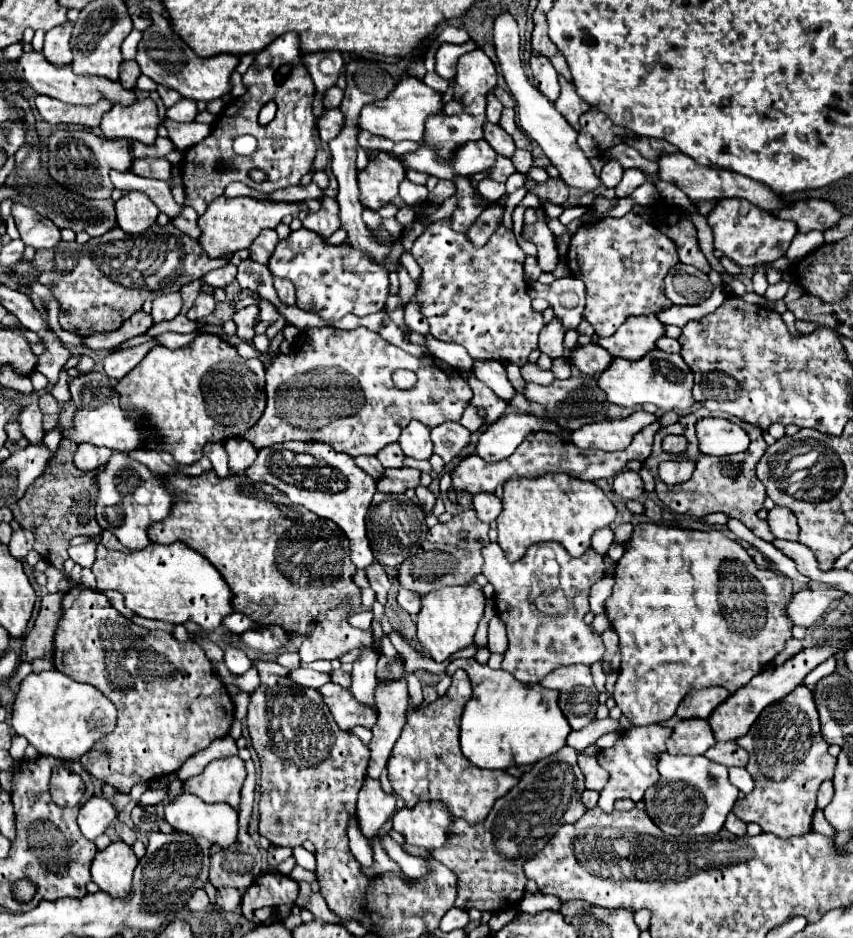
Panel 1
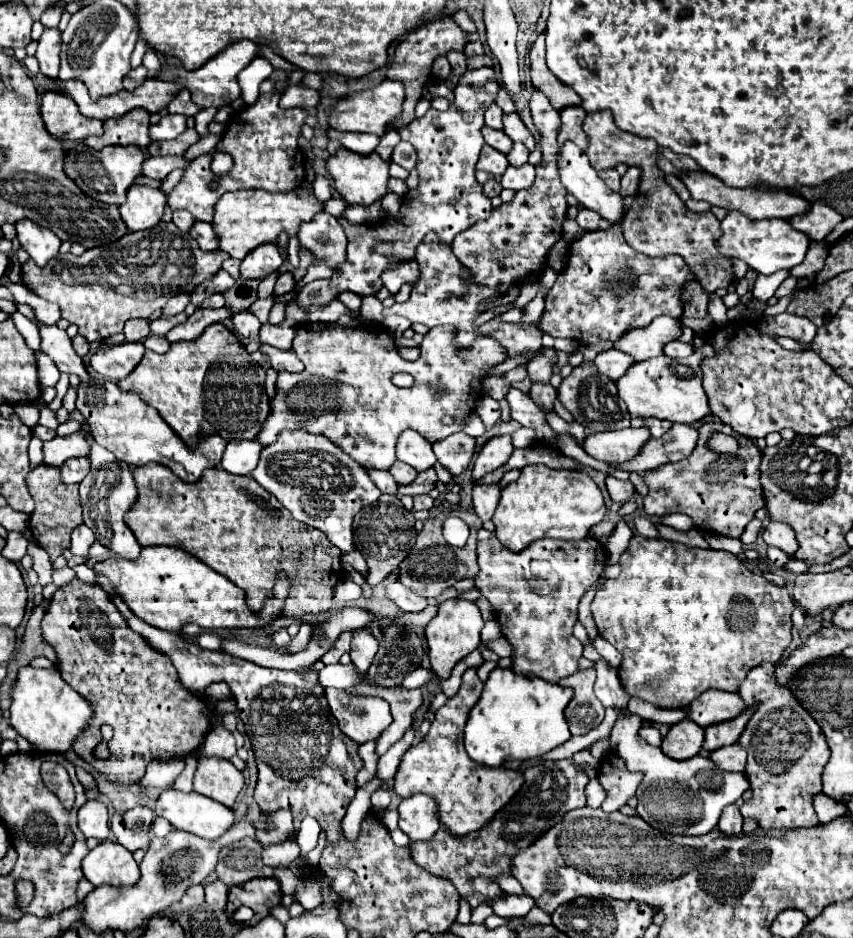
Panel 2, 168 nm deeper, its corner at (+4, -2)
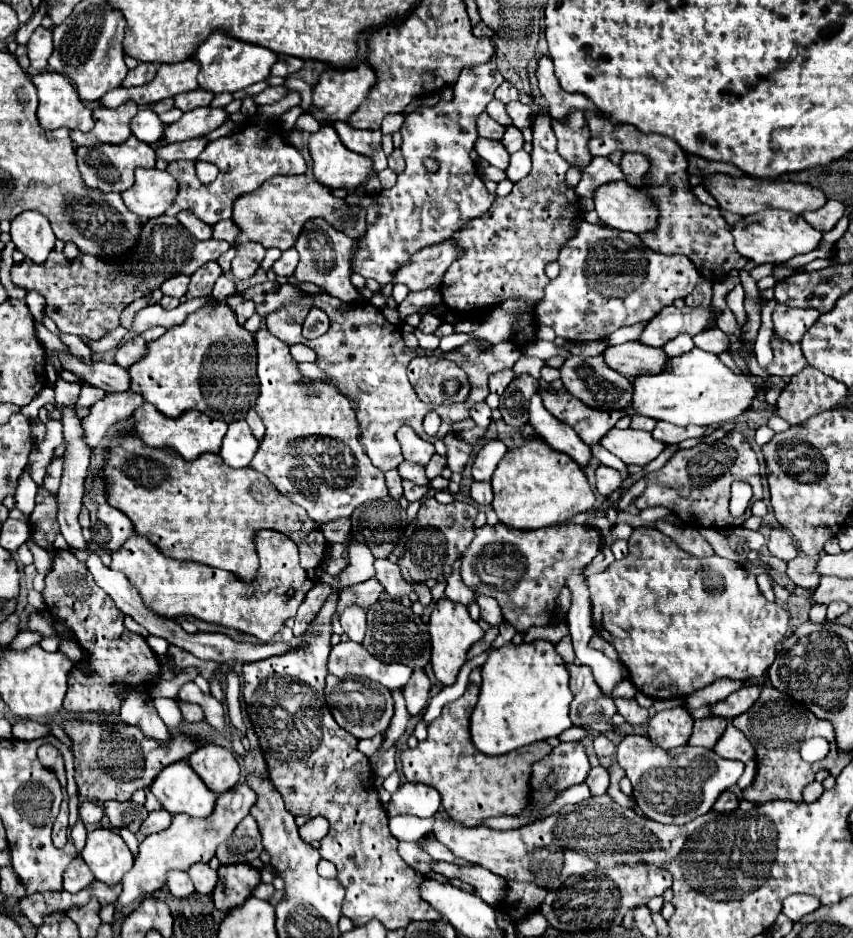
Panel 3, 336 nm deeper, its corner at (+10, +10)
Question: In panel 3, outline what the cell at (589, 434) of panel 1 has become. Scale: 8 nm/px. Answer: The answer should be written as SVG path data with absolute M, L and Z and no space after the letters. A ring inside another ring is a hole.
M610 429L600 445L620 457L626 465L648 465L664 451L664 443L654 441L650 433L636 429Z

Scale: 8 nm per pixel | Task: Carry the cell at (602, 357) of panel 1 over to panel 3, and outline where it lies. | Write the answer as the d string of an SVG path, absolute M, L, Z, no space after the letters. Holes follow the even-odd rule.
M622 343L622 345L608 345L602 353L608 367L626 375L628 379L640 373L654 373L666 367L666 353L656 347L648 347L642 343Z

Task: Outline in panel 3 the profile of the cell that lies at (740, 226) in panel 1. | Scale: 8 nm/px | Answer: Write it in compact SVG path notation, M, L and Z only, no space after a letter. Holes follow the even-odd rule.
M778 209L758 211L754 213L754 217L742 217L732 225L732 235L736 241L736 251L746 259L754 261L756 265L780 263L780 261L788 261L794 255L814 251L818 241L822 239L822 233L810 227L802 219L802 215L794 215L792 211L778 211Z

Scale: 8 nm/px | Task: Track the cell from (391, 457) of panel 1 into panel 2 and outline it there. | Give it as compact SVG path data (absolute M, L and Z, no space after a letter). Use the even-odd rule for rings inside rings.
M396 461L394 465L392 465L392 477L400 483L400 485L408 485L408 483L412 483L414 479L416 479L416 471L412 471L412 467L408 467L408 465L404 465L402 461Z

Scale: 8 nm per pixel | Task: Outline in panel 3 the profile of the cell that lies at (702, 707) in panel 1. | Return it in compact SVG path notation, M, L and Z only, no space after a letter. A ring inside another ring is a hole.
M750 685L750 687L742 687L734 693L730 693L726 699L712 703L710 705L710 713L718 715L718 717L726 717L732 719L744 711L748 711L752 707L752 703L758 699L760 687L758 685Z

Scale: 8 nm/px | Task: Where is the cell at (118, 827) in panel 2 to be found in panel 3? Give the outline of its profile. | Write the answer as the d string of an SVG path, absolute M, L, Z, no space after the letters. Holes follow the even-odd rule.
M164 809L150 813L148 819L142 823L142 827L140 827L140 831L138 831L140 837L146 837L146 835L150 835L150 833L156 833L156 831L166 829L166 827L170 825L170 819L172 819L172 815L170 815L168 811L164 811Z

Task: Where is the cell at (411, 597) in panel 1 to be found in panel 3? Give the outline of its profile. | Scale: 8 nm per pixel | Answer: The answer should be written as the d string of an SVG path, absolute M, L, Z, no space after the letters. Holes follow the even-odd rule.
M378 559L374 563L376 567L376 579L384 585L386 593L390 597L404 597L404 595L410 595L410 593L416 593L418 595L418 601L422 605L428 605L432 601L430 597L430 589L424 585L424 583L410 583L402 577L402 571L396 563L388 561L388 559Z

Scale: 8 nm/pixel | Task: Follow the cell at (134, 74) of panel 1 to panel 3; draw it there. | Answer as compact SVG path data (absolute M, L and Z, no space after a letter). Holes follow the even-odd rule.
M138 63L138 67L134 67L134 69L128 71L128 75L126 75L126 79L124 79L122 85L124 87L144 85L144 83L148 83L154 77L156 69L158 69L158 63Z

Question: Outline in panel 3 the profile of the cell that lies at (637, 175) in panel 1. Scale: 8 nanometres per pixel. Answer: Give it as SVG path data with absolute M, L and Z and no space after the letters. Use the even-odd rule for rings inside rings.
M624 153L620 167L622 167L622 173L626 175L626 181L630 181L634 185L642 185L642 179L648 173L650 163L640 153Z

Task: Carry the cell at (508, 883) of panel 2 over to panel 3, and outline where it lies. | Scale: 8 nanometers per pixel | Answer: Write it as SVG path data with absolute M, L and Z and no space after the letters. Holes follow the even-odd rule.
M426 841L426 849L428 849L428 855L432 857L432 859L436 859L436 861L446 861L446 863L454 863L454 865L464 865L464 867L472 867L474 863L470 863L470 861L466 861L466 859L460 859L460 857L456 857L448 847L444 847L442 843L438 843L438 841Z

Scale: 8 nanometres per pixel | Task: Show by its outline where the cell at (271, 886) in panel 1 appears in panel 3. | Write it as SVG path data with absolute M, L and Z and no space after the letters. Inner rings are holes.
M222 865L218 869L218 885L212 893L214 905L220 911L230 911L242 907L252 895L252 889L260 885L260 871L252 865Z

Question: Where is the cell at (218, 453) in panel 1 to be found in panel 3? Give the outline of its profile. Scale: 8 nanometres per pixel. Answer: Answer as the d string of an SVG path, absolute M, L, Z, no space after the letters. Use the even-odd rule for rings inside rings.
M144 403L134 411L134 415L130 419L132 419L130 431L136 437L140 437L146 445L158 447L158 449L172 449L174 453L178 453L186 461L194 461L196 457L200 457L202 453L208 453L208 451L218 453L220 445L222 445L222 437L226 435L226 423L224 421L210 419L196 409L186 411L178 419L170 419L170 417L162 415L154 405Z

